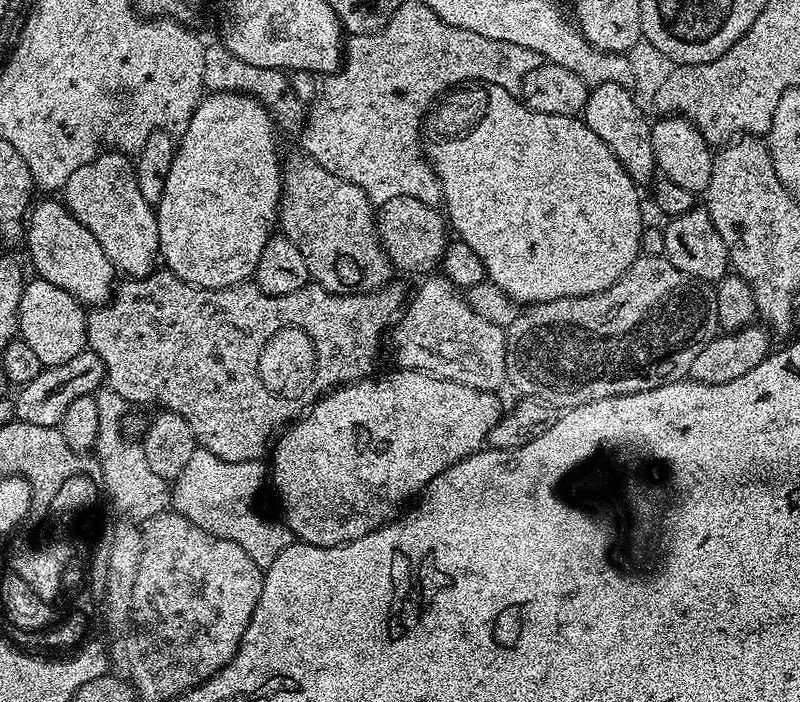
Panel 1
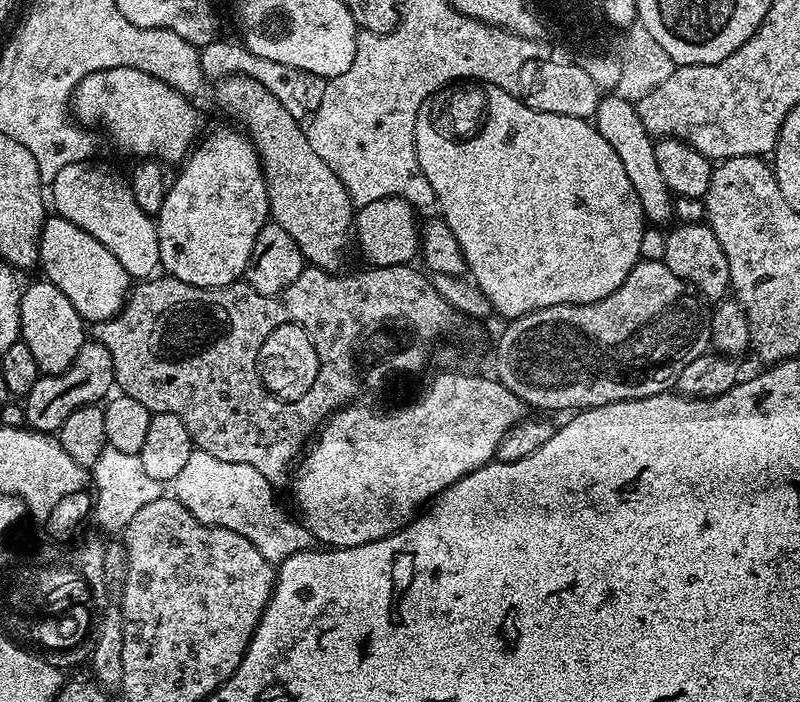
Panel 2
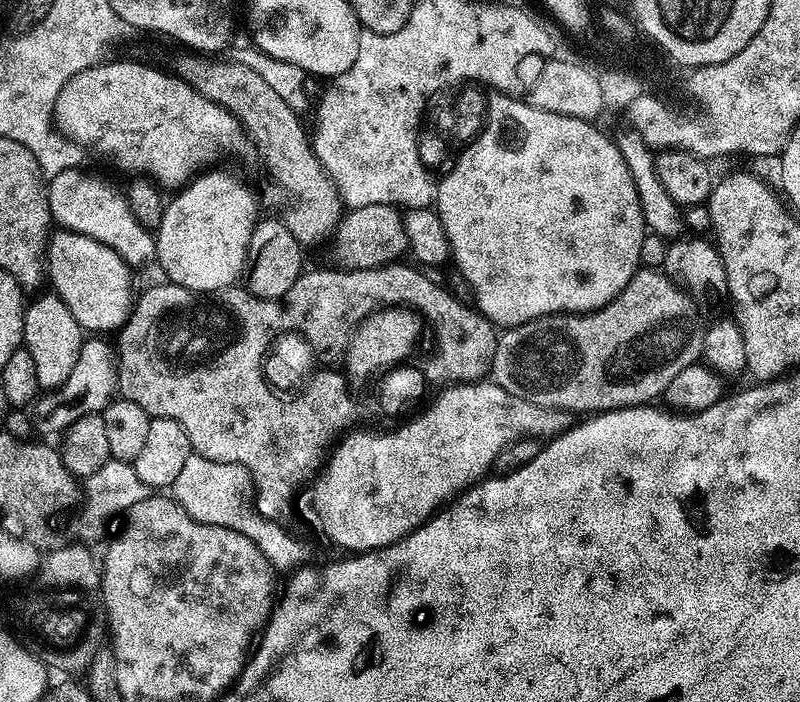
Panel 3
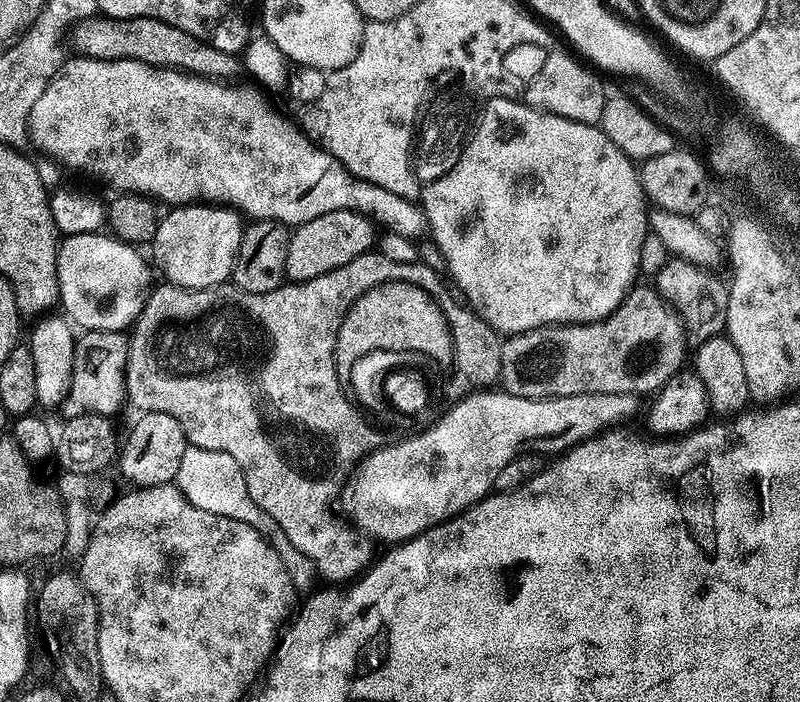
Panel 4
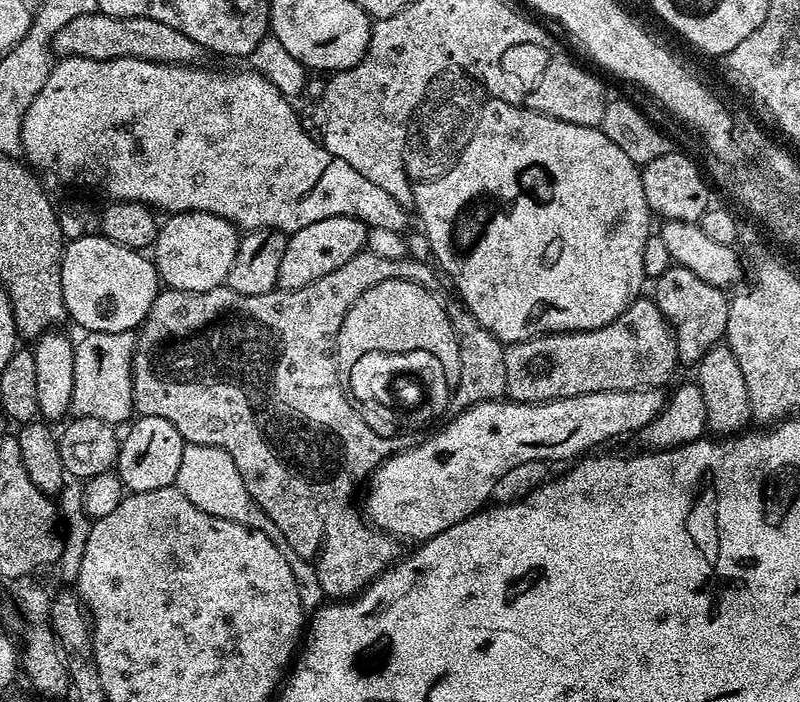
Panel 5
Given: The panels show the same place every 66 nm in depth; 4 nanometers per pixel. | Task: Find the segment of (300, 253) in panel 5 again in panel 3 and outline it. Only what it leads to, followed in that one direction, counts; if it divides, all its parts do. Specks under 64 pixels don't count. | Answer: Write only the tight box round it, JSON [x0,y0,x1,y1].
[330,204,409,270]

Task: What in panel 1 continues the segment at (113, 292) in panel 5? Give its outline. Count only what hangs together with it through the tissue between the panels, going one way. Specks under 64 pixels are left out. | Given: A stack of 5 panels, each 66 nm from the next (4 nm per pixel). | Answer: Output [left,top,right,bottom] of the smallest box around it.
[26,198,114,306]

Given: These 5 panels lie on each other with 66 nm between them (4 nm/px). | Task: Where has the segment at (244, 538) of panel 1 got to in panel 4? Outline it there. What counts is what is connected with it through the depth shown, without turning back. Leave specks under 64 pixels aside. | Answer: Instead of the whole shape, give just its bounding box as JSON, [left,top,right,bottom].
[174,446,318,590]

